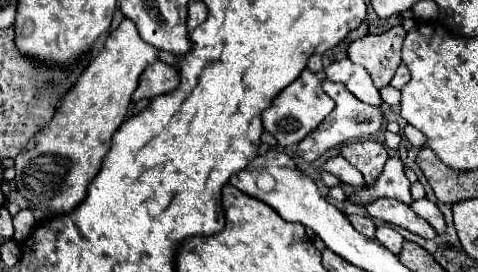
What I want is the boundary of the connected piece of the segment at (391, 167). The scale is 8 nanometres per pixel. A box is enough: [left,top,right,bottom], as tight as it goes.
[353,157,413,205]

